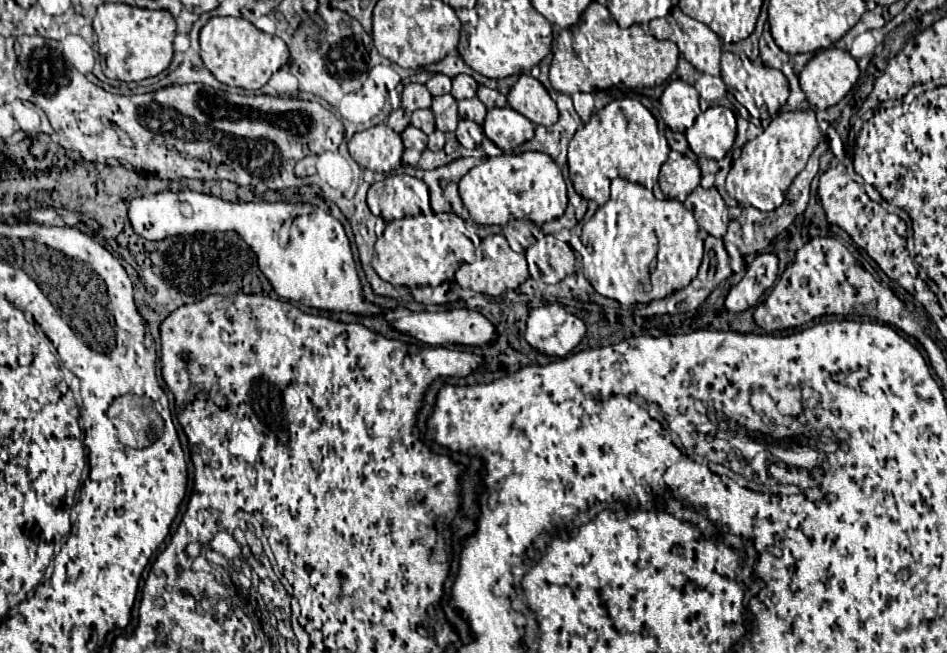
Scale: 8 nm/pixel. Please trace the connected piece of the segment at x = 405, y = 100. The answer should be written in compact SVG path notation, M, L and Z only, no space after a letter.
M408 83L402 91L402 107L408 111L416 111L416 109L424 109L430 107L432 103L432 95L430 91L420 85L420 83Z

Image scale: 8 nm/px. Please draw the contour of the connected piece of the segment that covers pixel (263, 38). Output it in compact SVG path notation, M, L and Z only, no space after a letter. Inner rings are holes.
M212 17L200 31L200 57L220 83L256 91L268 83L272 73L286 65L290 53L280 37L262 33L246 19Z

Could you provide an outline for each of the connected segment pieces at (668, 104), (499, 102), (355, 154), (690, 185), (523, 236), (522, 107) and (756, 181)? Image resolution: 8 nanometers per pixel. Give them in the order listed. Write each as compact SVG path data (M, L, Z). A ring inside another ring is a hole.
M674 79L666 85L660 97L660 115L672 131L684 133L694 125L694 119L700 115L698 91L682 79Z
M478 87L478 97L480 101L488 107L488 109L494 109L494 107L504 107L506 105L506 97L494 89L488 89L488 87Z
M380 123L354 133L348 141L348 151L360 167L376 173L390 173L400 167L404 145L396 131Z
M670 153L668 161L662 167L662 175L668 182L659 182L662 192L667 198L684 201L698 185L700 185L700 167L686 155Z
M515 219L508 222L503 226L502 233L511 249L516 252L524 252L535 242L530 230L530 222L526 219Z
M520 75L508 93L508 105L534 125L552 125L558 119L556 103L550 99L544 85L532 75Z
M788 111L772 119L772 123L754 139L742 147L740 157L732 163L732 169L726 179L726 191L742 207L756 207L760 211L774 211L786 199L786 191L794 177L806 167L808 157L822 141L822 131L818 129L816 113L806 111Z

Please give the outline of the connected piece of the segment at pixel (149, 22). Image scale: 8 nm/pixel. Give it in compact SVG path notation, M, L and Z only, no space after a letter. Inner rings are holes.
M104 3L98 7L94 17L94 31L98 35L98 49L104 61L102 69L108 79L126 83L142 81L160 75L172 61L176 21L168 11L150 11L124 3Z

